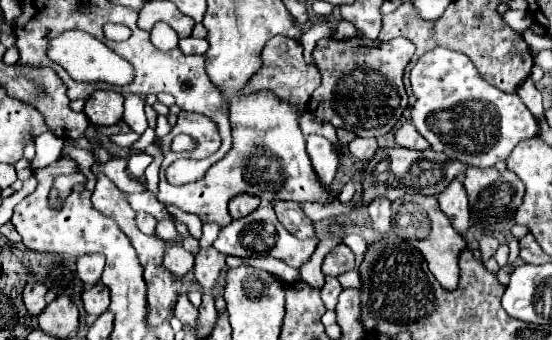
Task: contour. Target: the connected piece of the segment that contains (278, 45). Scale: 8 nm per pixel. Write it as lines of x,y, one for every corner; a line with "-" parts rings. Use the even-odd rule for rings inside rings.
284,36
270,38
262,50
262,68
258,70
258,74
254,74
248,80
246,92
254,94
254,92
272,90
272,92
276,92
276,96
280,100
286,100
288,104
296,104
296,108
300,108
300,114
304,114
306,100
310,100
314,88
318,88
318,84
320,84
320,72
316,66
312,66
304,60
302,52
304,50
302,50
300,42
296,42
294,38
284,38

